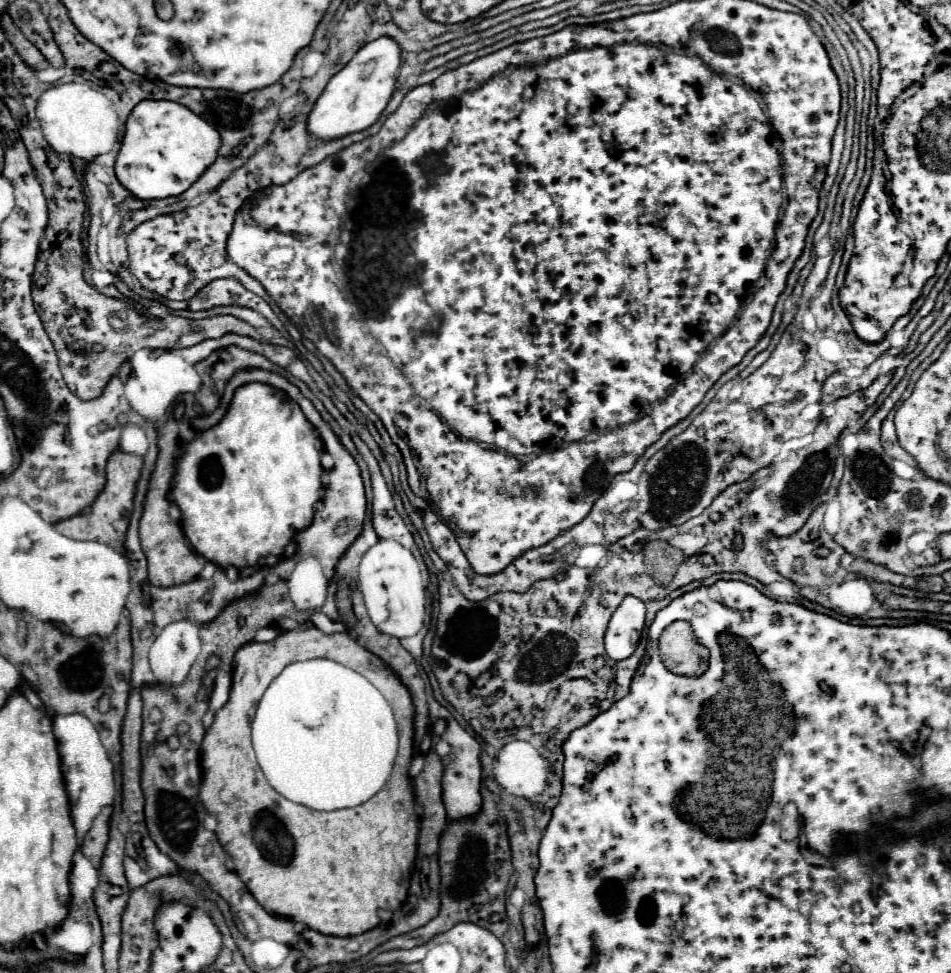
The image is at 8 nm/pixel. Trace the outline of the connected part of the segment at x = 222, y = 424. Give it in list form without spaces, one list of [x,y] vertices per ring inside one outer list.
[[[250,382],[250,384],[244,384],[240,388],[234,390],[234,396],[232,396],[232,402],[230,402],[230,408],[226,410],[224,418],[208,428],[208,430],[202,430],[192,442],[188,442],[184,446],[184,454],[178,458],[176,462],[176,472],[174,472],[174,478],[172,478],[172,488],[168,492],[168,498],[178,504],[180,512],[182,512],[182,530],[186,534],[186,538],[192,542],[194,550],[198,554],[202,554],[204,558],[208,558],[210,562],[214,562],[216,566],[236,566],[236,568],[246,568],[246,566],[254,566],[262,556],[280,556],[286,548],[286,544],[292,540],[292,536],[298,532],[298,530],[304,530],[308,528],[308,524],[312,522],[312,514],[314,514],[314,504],[320,500],[322,496],[322,480],[320,480],[320,474],[322,474],[322,466],[320,466],[320,454],[316,450],[316,434],[314,434],[314,426],[306,420],[306,416],[302,414],[300,406],[282,390],[278,388],[272,388],[270,384],[262,384],[262,382]]]

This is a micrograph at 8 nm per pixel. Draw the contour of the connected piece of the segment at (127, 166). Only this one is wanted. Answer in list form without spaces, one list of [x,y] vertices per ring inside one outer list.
[[[142,100],[126,120],[116,178],[140,200],[180,196],[214,164],[218,148],[220,134],[190,108],[170,100]]]

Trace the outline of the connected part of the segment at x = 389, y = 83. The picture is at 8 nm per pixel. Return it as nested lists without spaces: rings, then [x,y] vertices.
[[[382,36],[362,46],[356,56],[338,74],[330,78],[326,90],[316,100],[308,116],[308,132],[312,132],[316,140],[334,140],[372,126],[394,94],[400,64],[402,50],[398,42],[390,36]]]

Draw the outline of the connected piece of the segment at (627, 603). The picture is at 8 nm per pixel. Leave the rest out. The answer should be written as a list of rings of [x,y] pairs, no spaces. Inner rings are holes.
[[[626,596],[614,610],[604,634],[606,654],[612,660],[624,660],[634,652],[644,628],[644,616],[644,602],[636,596]]]

